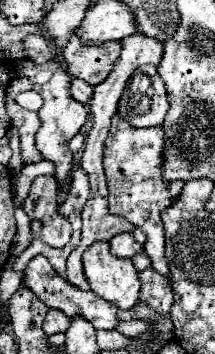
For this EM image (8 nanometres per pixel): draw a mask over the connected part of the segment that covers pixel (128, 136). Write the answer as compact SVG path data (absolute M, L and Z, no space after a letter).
M120 115L112 117L110 133L104 141L104 173L108 179L108 211L120 215L140 227L148 235L144 251L152 259L152 267L168 277L168 263L164 257L164 225L160 213L172 205L168 193L168 181L162 179L162 157L164 151L164 131L162 127L136 129Z

